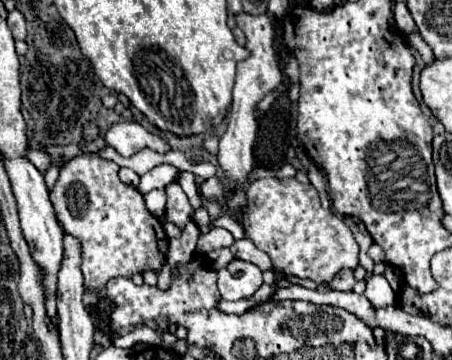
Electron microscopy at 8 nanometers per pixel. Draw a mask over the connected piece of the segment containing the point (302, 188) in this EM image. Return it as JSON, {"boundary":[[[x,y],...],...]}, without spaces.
{"boundary":[[[261,178],[249,182],[245,194],[247,202],[241,208],[245,234],[259,250],[269,254],[281,274],[323,284],[331,282],[339,270],[359,266],[359,246],[351,230],[339,214],[321,208],[317,190],[311,184],[301,184],[297,178]]]}

